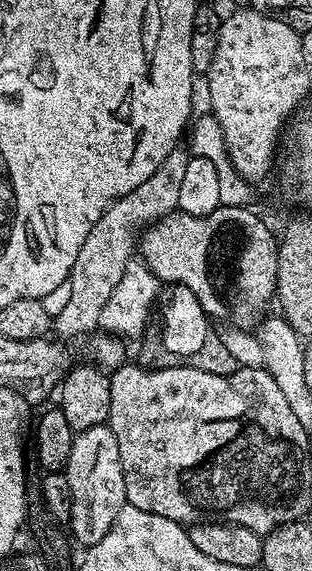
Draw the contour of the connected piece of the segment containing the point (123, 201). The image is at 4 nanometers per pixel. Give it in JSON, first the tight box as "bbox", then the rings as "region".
{"bbox":[54,150,190,336],"region":[[[177,150],[169,154],[166,162],[138,186],[138,190],[130,190],[122,198],[118,198],[102,214],[102,218],[94,221],[94,230],[86,234],[82,242],[82,250],[78,250],[78,258],[72,263],[72,273],[68,276],[66,285],[68,297],[60,308],[60,313],[54,316],[54,332],[60,336],[82,336],[86,332],[97,331],[99,315],[110,299],[110,294],[122,281],[122,276],[130,269],[128,259],[134,256],[138,237],[149,224],[156,223],[163,216],[177,211],[182,178],[185,177],[186,166],[190,159],[187,151]]]}

